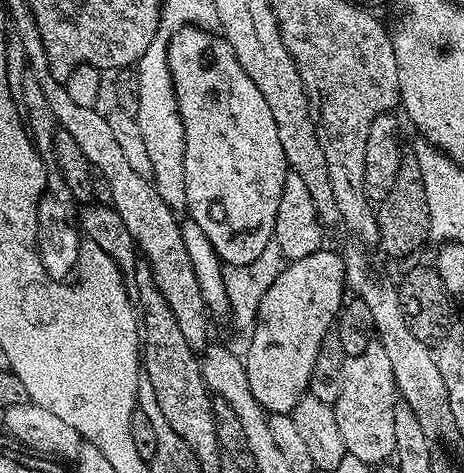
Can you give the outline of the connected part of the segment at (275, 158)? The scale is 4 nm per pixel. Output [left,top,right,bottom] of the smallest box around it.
[167,25,289,265]

